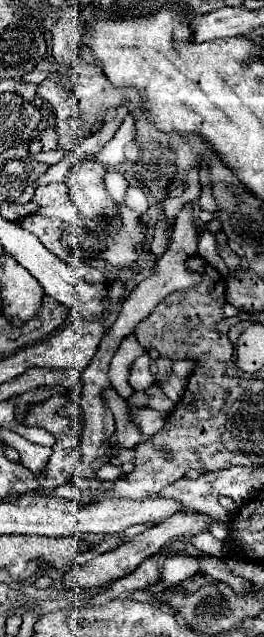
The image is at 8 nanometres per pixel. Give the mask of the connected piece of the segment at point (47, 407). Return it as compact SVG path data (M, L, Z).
M53 395L47 401L37 404L35 409L29 411L25 417L25 425L37 425L47 431L51 431L55 437L61 435L63 431L69 429L69 421L57 415L57 408L61 408L64 403L69 403L62 395Z

